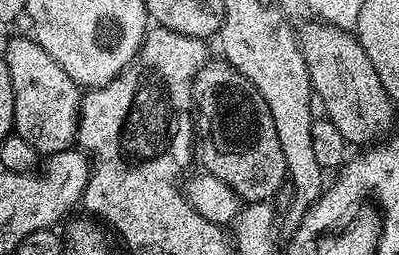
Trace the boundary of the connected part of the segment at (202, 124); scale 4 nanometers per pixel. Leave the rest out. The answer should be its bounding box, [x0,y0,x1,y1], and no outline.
[194,60,288,204]

